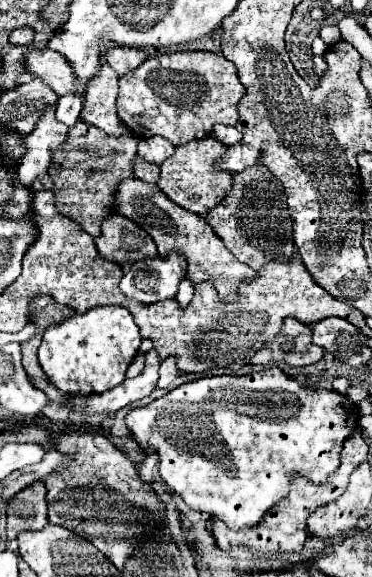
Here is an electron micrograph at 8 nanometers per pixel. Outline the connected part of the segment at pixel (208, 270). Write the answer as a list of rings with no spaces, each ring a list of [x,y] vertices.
[[[140,179],[122,181],[118,187],[116,207],[118,213],[128,219],[134,219],[134,223],[138,223],[146,233],[150,233],[162,257],[170,251],[180,251],[186,259],[186,279],[192,283],[192,287],[206,281],[218,291],[218,297],[222,297],[224,303],[230,303],[230,299],[238,299],[238,287],[242,287],[242,283],[254,281],[258,275],[256,271],[234,259],[234,255],[224,247],[222,239],[218,239],[218,235],[200,215],[178,207],[170,197],[164,195],[164,191],[160,191],[152,183],[144,183]]]

